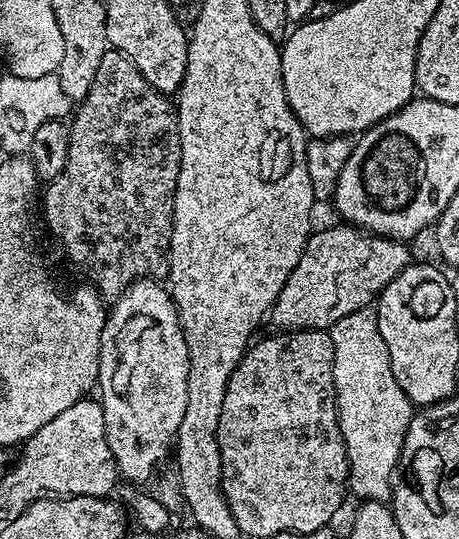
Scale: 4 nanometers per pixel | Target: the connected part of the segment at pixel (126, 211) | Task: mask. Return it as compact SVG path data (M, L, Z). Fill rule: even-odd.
M109 50L105 58L101 58L101 63L97 66L97 74L93 77L93 86L89 86L89 94L78 105L74 113L75 121L70 121L69 131L69 158L65 158L65 170L53 181L46 185L45 191L41 196L41 214L47 224L51 227L51 232L59 236L63 243L63 252L84 272L86 279L92 288L104 298L118 298L122 296L124 289L135 283L136 280L144 278L163 278L168 275L171 263L171 231L173 230L173 206L175 205L175 191L177 190L177 178L181 170L181 138L179 137L179 117L164 93L153 90L145 78L125 58L120 52Z

